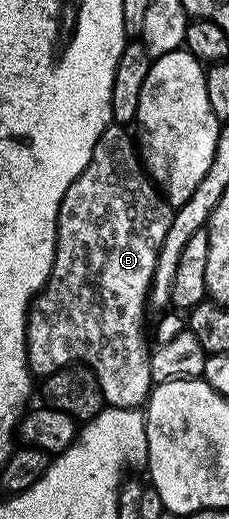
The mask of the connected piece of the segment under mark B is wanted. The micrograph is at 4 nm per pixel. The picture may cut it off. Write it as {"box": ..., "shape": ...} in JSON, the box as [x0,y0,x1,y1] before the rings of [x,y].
{"box":[26,125,173,408],"shape":[[[109,125],[98,137],[94,149],[90,153],[90,161],[86,169],[66,189],[66,197],[62,197],[62,205],[58,209],[56,218],[56,252],[52,262],[52,272],[41,289],[40,294],[32,300],[28,308],[28,328],[26,329],[26,362],[28,370],[33,376],[43,377],[54,373],[59,367],[66,367],[73,363],[82,363],[85,367],[91,367],[96,374],[96,380],[104,394],[105,404],[114,407],[139,408],[147,400],[153,386],[152,360],[150,347],[144,344],[144,307],[148,303],[148,290],[152,288],[152,278],[156,268],[156,255],[160,252],[162,241],[166,241],[166,229],[170,229],[173,208],[167,199],[152,182],[139,154],[137,144],[128,136],[129,128],[124,125]]]}

